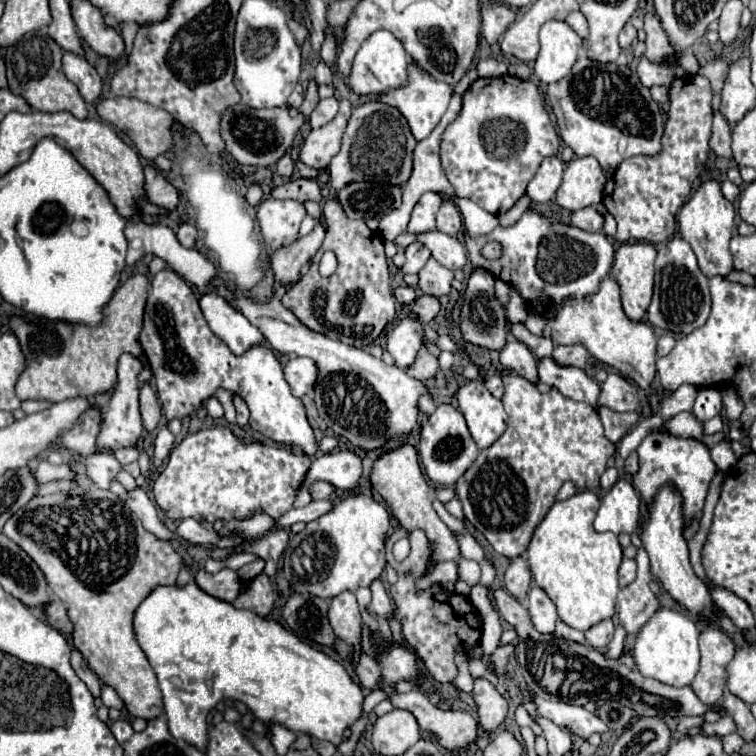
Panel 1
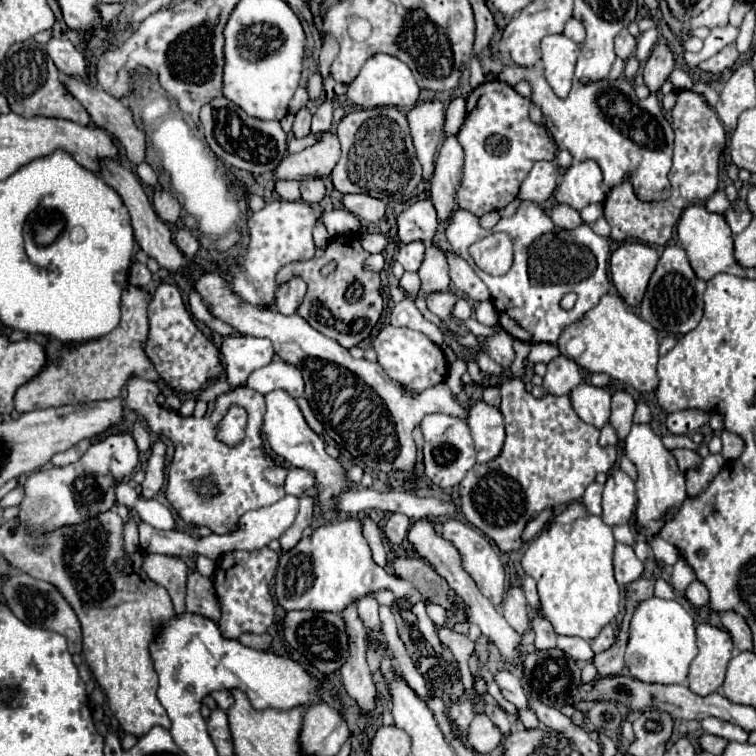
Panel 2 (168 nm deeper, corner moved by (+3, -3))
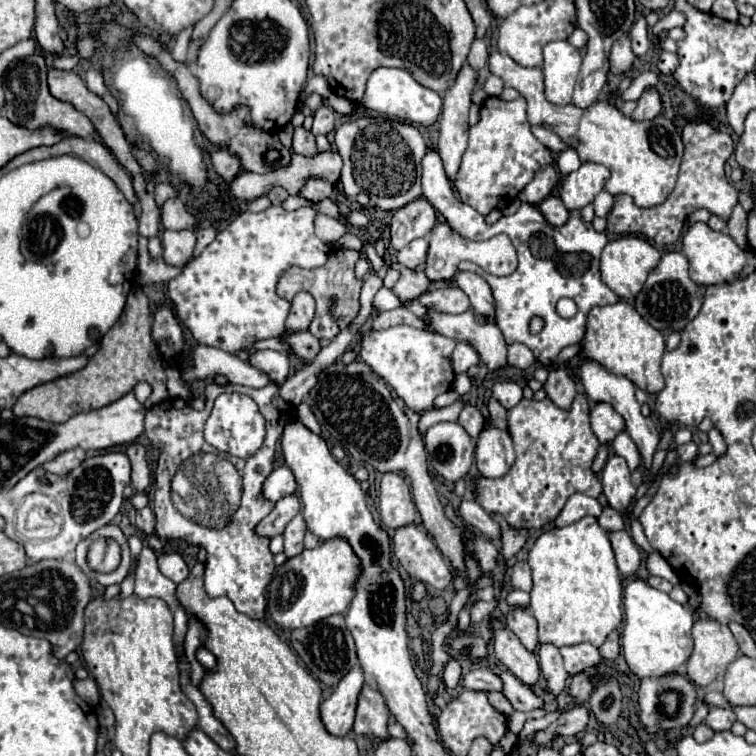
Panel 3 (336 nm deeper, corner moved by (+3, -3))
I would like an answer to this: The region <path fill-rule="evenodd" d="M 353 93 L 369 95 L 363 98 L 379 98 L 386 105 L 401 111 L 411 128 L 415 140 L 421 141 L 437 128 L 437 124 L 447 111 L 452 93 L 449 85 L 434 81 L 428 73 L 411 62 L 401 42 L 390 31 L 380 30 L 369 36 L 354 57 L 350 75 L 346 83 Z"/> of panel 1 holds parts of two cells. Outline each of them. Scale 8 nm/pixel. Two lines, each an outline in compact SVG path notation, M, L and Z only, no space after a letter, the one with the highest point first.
M380 30L371 34L362 43L354 57L346 83L349 82L353 93L369 95L363 98L378 98L387 92L392 92L393 89L404 88L408 84L408 65L410 63L410 55L405 52L401 42L390 31Z
M411 62L408 65L408 84L404 88L393 89L378 97L386 105L395 107L401 111L411 128L415 140L421 141L429 137L429 134L437 128L437 124L447 111L454 89L442 81L434 81L428 73L419 69L417 64Z

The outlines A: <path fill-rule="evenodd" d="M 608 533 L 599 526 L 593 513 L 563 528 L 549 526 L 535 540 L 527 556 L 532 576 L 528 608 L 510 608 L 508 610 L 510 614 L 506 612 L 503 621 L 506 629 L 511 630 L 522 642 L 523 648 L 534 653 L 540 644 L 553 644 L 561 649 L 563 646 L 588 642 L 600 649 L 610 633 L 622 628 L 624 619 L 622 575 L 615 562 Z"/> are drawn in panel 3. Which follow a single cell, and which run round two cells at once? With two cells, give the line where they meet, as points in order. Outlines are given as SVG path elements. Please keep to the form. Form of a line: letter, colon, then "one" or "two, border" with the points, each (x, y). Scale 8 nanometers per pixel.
A: two, border (528, 608), (536, 620), (536, 630), (540, 643)

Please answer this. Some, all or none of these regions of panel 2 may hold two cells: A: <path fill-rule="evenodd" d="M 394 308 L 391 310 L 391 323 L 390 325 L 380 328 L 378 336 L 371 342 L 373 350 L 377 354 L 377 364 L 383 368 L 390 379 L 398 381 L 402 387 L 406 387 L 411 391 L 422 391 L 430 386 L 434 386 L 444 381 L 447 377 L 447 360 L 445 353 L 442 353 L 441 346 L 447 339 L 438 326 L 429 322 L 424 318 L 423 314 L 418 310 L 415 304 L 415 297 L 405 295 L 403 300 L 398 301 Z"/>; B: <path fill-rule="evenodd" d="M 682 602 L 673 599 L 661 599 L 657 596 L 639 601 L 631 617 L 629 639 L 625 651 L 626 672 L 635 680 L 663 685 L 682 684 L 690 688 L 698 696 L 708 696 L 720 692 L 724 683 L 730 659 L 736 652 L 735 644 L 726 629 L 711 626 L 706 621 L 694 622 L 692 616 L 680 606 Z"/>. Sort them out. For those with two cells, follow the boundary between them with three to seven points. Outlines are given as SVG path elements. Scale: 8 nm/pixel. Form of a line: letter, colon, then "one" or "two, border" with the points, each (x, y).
A: two, border (390, 324), (421, 331), (440, 346)
B: two, border (696, 623), (694, 637), (698, 650), (689, 663), (686, 683)

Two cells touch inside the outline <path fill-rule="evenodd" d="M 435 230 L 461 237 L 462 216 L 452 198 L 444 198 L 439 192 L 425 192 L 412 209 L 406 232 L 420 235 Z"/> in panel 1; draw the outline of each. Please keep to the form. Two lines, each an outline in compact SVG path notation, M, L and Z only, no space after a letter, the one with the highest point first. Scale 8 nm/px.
M425 192L412 209L406 232L420 235L436 230L436 216L444 196L439 192Z
M444 198L436 216L436 230L446 235L461 237L464 230L459 208L452 198Z

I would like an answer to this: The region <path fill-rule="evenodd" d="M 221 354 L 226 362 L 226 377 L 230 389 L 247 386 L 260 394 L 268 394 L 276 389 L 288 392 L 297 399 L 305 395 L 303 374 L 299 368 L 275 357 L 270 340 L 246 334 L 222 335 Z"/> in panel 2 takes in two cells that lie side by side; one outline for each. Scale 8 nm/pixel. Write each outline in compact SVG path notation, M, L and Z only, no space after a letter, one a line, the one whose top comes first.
M246 334L222 335L221 347L230 389L244 386L254 370L259 370L276 358L267 338Z
M279 358L273 359L273 362L259 370L254 370L245 386L263 395L276 389L288 392L294 399L305 395L303 374L299 368Z

